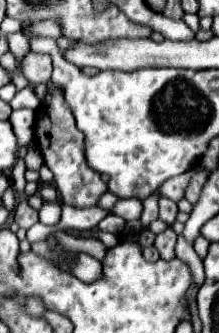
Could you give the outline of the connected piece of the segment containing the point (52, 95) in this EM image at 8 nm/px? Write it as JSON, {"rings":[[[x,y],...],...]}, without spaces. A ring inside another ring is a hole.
{"rings":[[[49,86],[45,100],[35,116],[35,140],[41,150],[41,156],[45,160],[45,166],[55,174],[55,186],[61,194],[63,204],[75,206],[75,208],[89,208],[99,202],[99,198],[107,192],[107,186],[93,168],[85,162],[85,136],[77,130],[73,122],[73,114],[69,106],[65,106],[65,98],[57,86]],[[43,134],[47,140],[43,140]]]}

